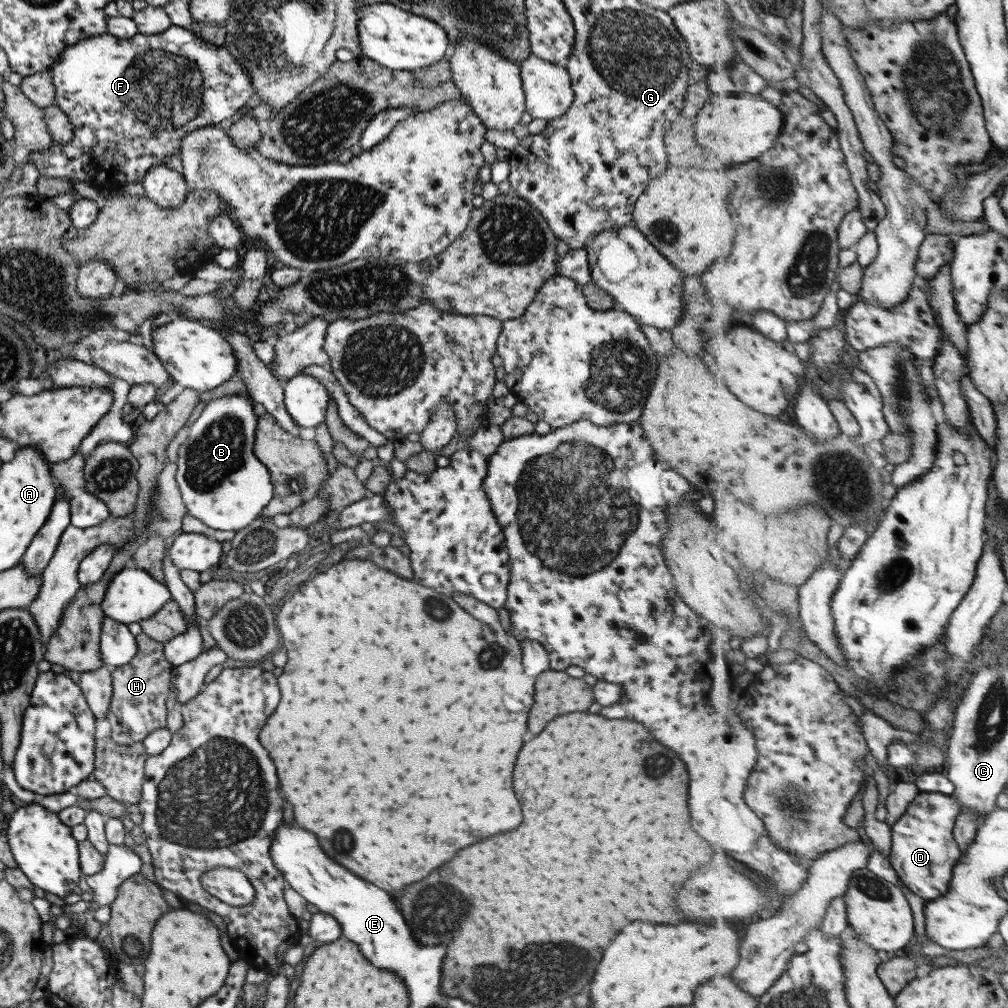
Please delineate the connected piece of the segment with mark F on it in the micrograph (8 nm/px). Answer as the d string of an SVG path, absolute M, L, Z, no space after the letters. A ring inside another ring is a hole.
M172 25L164 32L156 34L136 33L131 39L116 38L108 32L89 36L87 39L72 44L72 46L67 46L61 52L60 60L57 60L48 69L51 72L52 84L55 88L55 105L68 115L73 126L73 139L67 143L52 141L49 149L46 149L45 152L31 152L29 154L29 163L34 164L42 176L52 179L70 180L72 178L82 180L82 182L87 181L95 189L108 187L113 191L117 189L123 190L123 187L128 182L142 183L144 175L149 171L149 168L165 164L171 154L180 155L180 149L178 149L180 148L180 141L189 132L198 130L203 126L219 125L222 120L226 120L226 118L230 118L236 112L244 109L246 101L255 94L255 88L251 85L249 74L237 64L237 60L232 58L232 55L223 44L212 44L201 40L200 37L190 33L187 29L185 30L184 27L176 25Z

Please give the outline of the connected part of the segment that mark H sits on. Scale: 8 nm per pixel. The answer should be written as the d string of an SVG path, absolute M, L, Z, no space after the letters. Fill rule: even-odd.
M144 633L135 637L136 656L128 664L115 667L111 674L113 696L107 719L112 727L112 740L118 745L131 746L143 741L152 732L166 727L166 701L174 666L166 660L163 643Z

